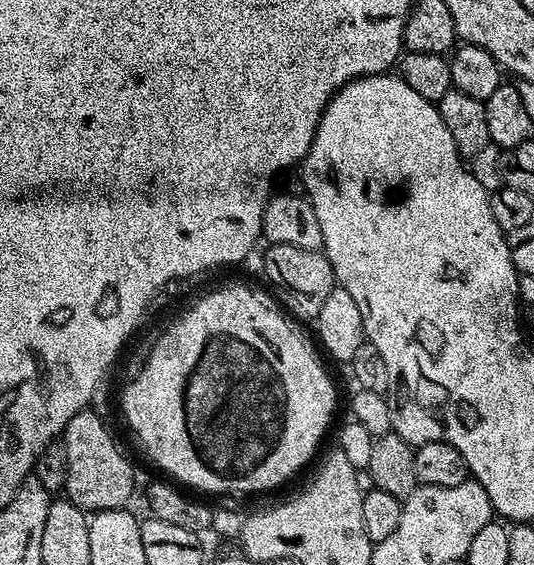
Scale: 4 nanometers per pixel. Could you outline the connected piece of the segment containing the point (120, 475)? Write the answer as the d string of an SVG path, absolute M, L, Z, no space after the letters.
M93 410L76 414L76 418L68 422L60 443L66 455L64 492L76 507L93 514L129 505L129 500L134 496L134 468L129 458L122 453L121 446L114 441L109 426Z

